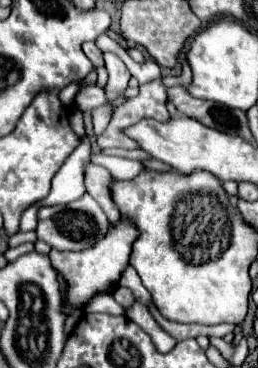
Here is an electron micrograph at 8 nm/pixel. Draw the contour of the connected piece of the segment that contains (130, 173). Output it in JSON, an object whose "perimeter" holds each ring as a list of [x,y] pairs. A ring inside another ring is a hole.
{"perimeter":[[[91,156],[91,162],[105,166],[111,172],[111,176],[117,180],[131,180],[139,172],[145,170],[145,166],[141,162],[129,160],[129,158],[119,158],[119,156]]]}

